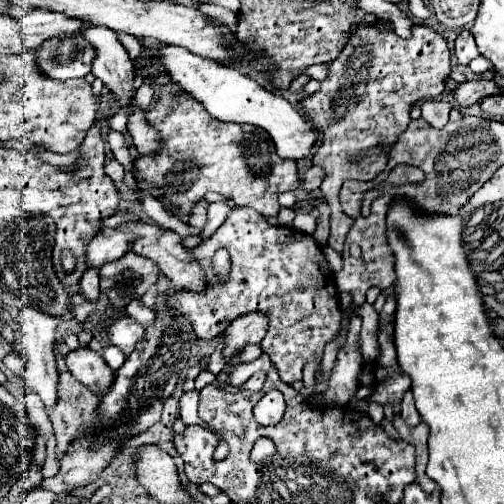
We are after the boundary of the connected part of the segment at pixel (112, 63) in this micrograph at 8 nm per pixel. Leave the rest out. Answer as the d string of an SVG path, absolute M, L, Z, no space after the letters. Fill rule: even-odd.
M88 27L82 29L82 35L96 51L92 61L92 75L98 77L116 95L118 107L130 105L136 73L128 51L118 41L116 33L106 27Z

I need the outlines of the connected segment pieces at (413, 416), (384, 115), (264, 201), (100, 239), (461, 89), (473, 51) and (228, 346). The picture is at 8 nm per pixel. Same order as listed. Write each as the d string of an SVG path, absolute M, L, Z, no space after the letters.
M410 391L404 393L404 399L400 403L400 417L404 419L404 423L408 427L416 427L420 423L420 415L418 415L418 411L414 407L414 399L412 399L412 393Z
M414 23L412 25L412 37L402 39L394 33L392 25L354 25L350 31L350 39L346 41L342 53L328 63L328 77L320 81L320 89L300 101L308 121L312 127L322 135L322 143L316 147L316 153L312 155L312 163L322 167L326 177L320 185L320 193L324 201L330 205L330 237L328 245L342 253L344 239L348 229L352 227L354 219L344 215L340 209L338 193L346 179L364 179L372 181L388 163L388 153L394 145L394 141L402 135L406 125L410 123L410 109L418 101L430 101L438 99L444 93L444 79L450 75L450 49L446 45L446 39L434 31L430 25Z
M162 91L160 101L146 117L148 125L160 133L162 145L158 151L140 155L134 161L136 179L160 189L166 211L184 223L188 223L192 207L210 191L238 205L258 209L264 217L274 217L280 211L278 197L300 185L296 163L292 159L280 159L270 135L256 125L214 119L196 99L176 101L166 91Z
M100 229L90 243L86 245L86 267L102 267L104 263L110 263L122 253L130 251L130 237L122 237L122 233L114 229Z
M466 81L466 83L460 83L454 91L450 91L454 107L468 107L492 93L500 93L500 89L492 81Z
M464 29L458 35L458 39L454 43L454 55L456 55L456 59L458 59L460 65L468 65L474 57L480 55L478 47L476 47L476 41L474 41L474 37L472 37L472 33L468 29Z
M248 313L234 319L220 335L224 345L222 355L230 357L230 355L236 355L246 345L258 345L266 335L266 329L268 329L268 321L266 321L266 315L262 313Z

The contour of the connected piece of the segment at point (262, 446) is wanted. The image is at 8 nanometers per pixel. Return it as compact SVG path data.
M258 439L252 447L252 453L250 453L250 461L256 463L256 465L264 465L266 461L270 461L272 457L276 455L276 445L270 443L270 439Z

